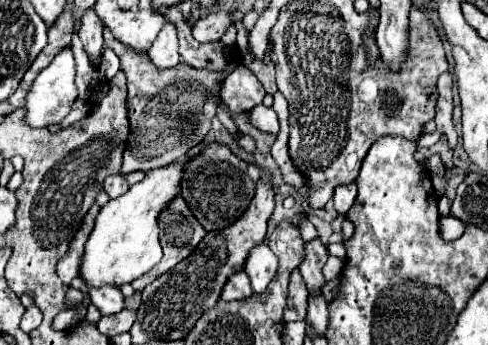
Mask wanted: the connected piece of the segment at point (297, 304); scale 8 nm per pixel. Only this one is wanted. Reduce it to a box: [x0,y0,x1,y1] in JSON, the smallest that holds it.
[284,271,308,321]

